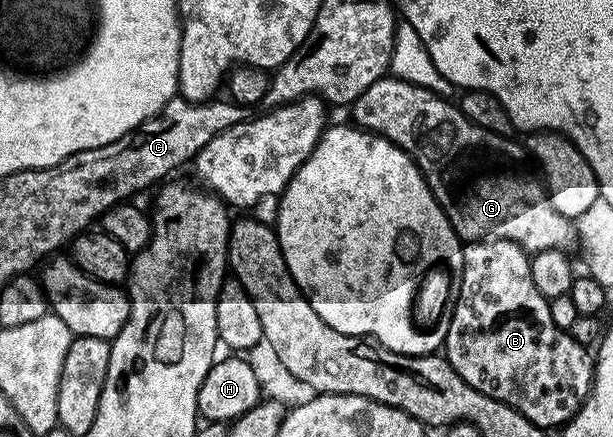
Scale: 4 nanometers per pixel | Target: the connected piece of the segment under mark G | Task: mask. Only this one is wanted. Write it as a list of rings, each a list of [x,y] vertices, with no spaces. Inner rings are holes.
[[[387,75],[372,83],[364,95],[354,100],[352,112],[352,121],[357,128],[388,138],[417,163],[436,203],[450,220],[454,234],[463,242],[511,241],[531,255],[549,249],[569,250],[570,244],[575,244],[575,222],[556,211],[545,180],[532,164],[527,150],[510,137],[501,137],[492,131],[484,131],[484,127],[473,125],[453,100]]]

